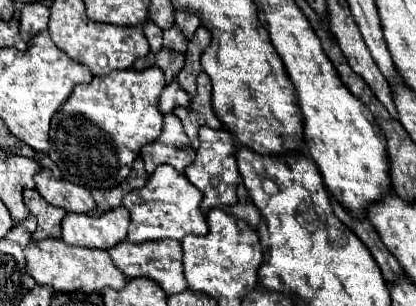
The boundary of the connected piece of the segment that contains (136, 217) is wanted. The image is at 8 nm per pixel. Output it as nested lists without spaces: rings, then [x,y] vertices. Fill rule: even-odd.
[[[169,165],[157,167],[147,179],[145,187],[133,189],[123,197],[123,205],[131,213],[131,225],[127,239],[133,243],[157,241],[163,237],[171,237],[181,241],[187,235],[207,235],[205,213],[201,211],[201,191],[191,185],[185,175]]]

